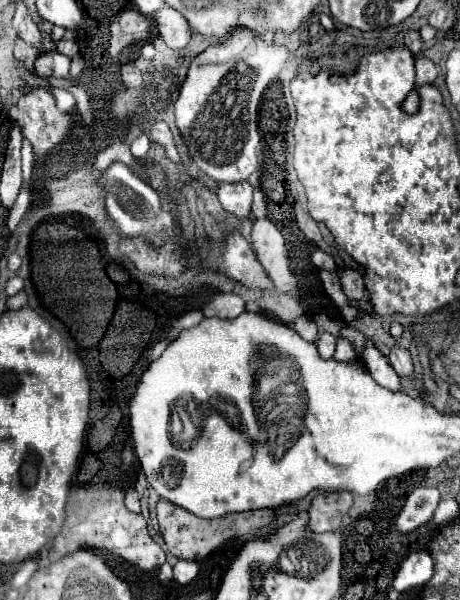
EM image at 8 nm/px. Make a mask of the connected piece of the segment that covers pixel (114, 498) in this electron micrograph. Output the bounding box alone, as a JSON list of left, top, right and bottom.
[50,484,166,572]

